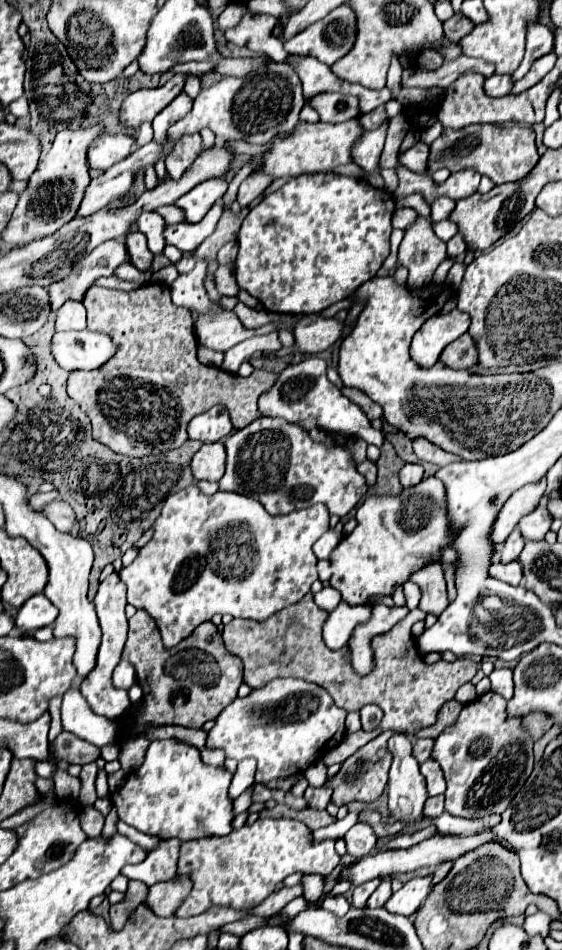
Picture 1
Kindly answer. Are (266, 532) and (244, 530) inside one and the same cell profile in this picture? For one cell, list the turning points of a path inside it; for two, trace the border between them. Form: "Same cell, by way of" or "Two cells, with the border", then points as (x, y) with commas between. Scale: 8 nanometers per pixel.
Same cell, by way of (257, 533)

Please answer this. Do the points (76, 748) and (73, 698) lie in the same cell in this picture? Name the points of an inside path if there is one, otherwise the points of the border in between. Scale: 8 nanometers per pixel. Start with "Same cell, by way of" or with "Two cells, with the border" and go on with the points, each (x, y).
Two cells, with the border (64, 732), (74, 734), (76, 735), (76, 737), (84, 739), (84, 741), (88, 741), (88, 743), (92, 743), (92, 745), (97, 745), (100, 747)

